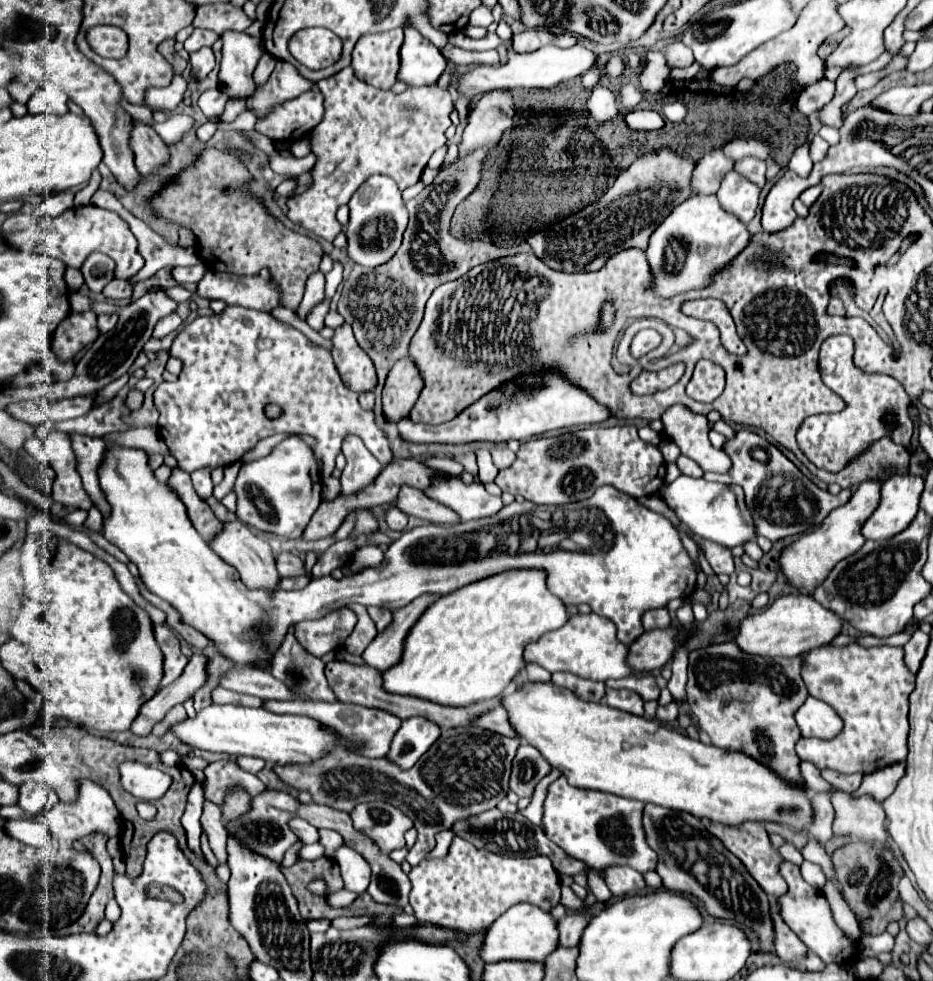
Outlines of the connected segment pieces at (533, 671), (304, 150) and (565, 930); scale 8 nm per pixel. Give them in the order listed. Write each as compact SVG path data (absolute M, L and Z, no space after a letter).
M538 665L526 667L526 673L530 682L549 682L551 680L551 673Z
M308 133L300 143L292 143L290 151L294 157L306 157L310 153L310 137L312 137L312 133Z
M570 913L564 919L560 919L558 921L558 931L560 931L558 945L560 947L576 947L586 923L588 923L588 917L584 913Z

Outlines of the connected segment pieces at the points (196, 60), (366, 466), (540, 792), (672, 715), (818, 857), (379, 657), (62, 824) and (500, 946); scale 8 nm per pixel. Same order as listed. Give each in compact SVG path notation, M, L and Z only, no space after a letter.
M204 47L198 49L194 53L190 53L190 65L192 65L192 73L196 79L204 79L212 67L214 67L214 53L212 47Z
M356 435L344 437L342 453L346 457L346 467L340 477L340 485L342 485L340 495L356 495L374 483L374 479L382 471L382 465Z
M552 768L551 772L547 774L544 778L538 782L536 785L536 791L534 791L534 797L532 797L532 803L526 807L526 809L518 810L518 812L528 821L532 821L532 823L536 823L536 825L540 825L540 817L542 817L542 803L544 803L544 797L546 797L546 787L550 785L550 783L554 782L559 776L561 772Z
M668 703L668 705L660 705L656 711L656 717L660 721L674 721L678 717L678 705L676 703Z
M810 839L808 845L802 849L802 855L804 855L804 859L818 863L818 865L824 869L824 875L826 875L826 877L834 877L832 861L830 861L830 857L826 855L826 851L824 851L824 847L822 847L820 843L816 843L814 839Z
M424 595L418 597L416 601L408 603L408 607L400 609L394 613L392 625L384 629L384 633L376 635L376 639L366 647L366 651L362 653L362 659L366 665L382 671L392 667L394 663L400 661L402 655L402 641L406 639L410 627L416 623L416 619L426 611L428 605L432 605L436 599L440 599L442 595Z
M80 781L80 797L76 803L58 803L52 807L52 811L44 811L40 815L40 819L48 827L48 831L52 835L52 847L56 851L72 849L74 841L78 841L80 837L94 833L94 831L118 835L120 833L120 821L122 821L110 793L102 785L92 783L92 781Z
M516 903L512 905L502 917L498 917L490 929L484 935L484 943L480 949L480 959L488 963L498 963L498 961L544 961L548 953L556 949L556 921L552 919L550 913L536 909L534 905L528 903Z

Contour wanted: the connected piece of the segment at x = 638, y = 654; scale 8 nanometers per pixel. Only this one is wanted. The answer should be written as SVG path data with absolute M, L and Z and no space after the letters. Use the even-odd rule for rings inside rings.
M674 627L666 631L662 629L644 631L628 647L628 665L632 667L632 671L644 671L644 673L662 669L674 653L674 641L676 641Z

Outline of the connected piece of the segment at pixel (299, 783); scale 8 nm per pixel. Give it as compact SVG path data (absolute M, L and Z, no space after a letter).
M472 725L442 731L438 741L408 771L398 769L386 759L360 759L336 745L328 755L312 763L276 765L274 773L294 789L308 791L316 803L332 805L348 813L354 805L368 801L388 801L390 805L402 809L414 821L418 831L418 841L406 857L406 861L414 867L434 849L434 835L438 831L448 829L452 821L494 809L498 801L506 797L510 765L518 745L520 739L496 735Z

